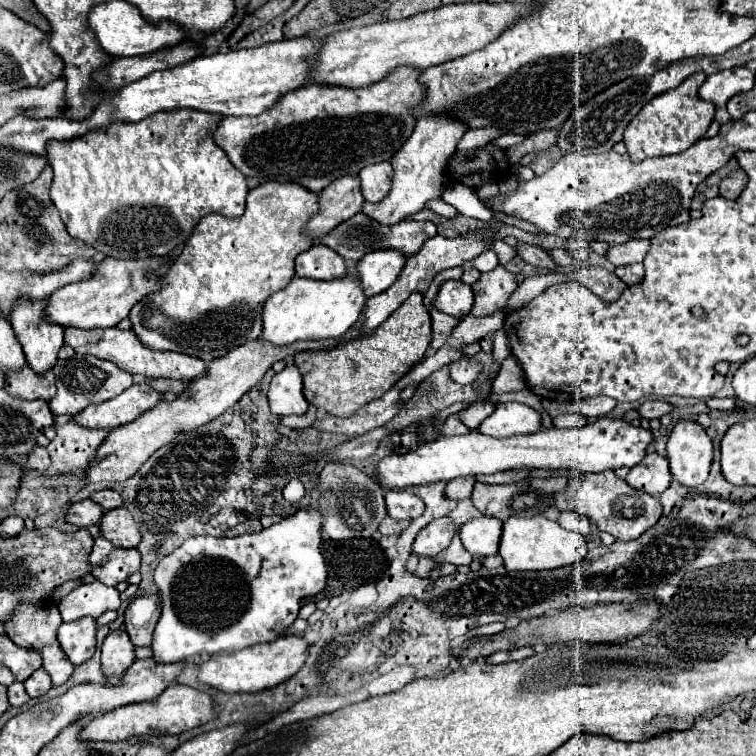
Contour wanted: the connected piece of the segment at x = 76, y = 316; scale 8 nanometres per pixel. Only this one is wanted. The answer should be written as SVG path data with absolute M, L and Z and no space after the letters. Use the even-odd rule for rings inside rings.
M105 257L99 263L99 271L95 271L95 275L91 275L91 279L83 279L77 281L73 285L61 287L59 291L53 291L49 301L49 307L45 311L45 317L51 323L63 325L63 327L79 327L79 329L95 329L95 327L117 327L119 321L123 321L131 307L135 303L139 303L143 297L147 297L149 293L155 293L157 289L163 287L163 277L161 275L151 275L151 279L147 279L147 275L143 275L143 267L147 267L147 263L159 263L159 259L167 259L165 257L147 257L147 259L111 259Z

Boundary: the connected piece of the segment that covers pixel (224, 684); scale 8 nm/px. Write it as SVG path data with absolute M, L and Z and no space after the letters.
M281 635L271 643L261 643L235 653L219 653L201 665L199 681L225 693L253 693L271 689L287 681L291 675L299 671L299 667L303 667L307 659L307 647L309 645L303 639L303 635Z

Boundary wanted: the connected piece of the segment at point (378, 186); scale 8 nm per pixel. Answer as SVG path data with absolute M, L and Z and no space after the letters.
M383 161L383 163L375 163L371 167L365 167L361 173L361 191L365 201L371 203L379 203L387 197L389 189L391 189L391 179L393 179L393 167L391 163Z

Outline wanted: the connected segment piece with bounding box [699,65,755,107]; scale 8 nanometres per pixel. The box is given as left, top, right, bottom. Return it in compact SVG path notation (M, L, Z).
M743 65L727 71L717 71L715 75L709 75L699 87L699 97L705 101L713 101L719 107L725 105L735 93L749 91L753 83L755 73Z

